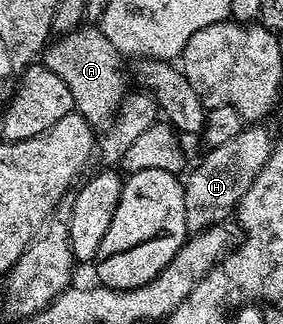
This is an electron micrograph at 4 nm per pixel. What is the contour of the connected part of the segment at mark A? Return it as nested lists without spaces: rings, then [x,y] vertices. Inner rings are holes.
[[[92,24],[81,25],[69,34],[49,41],[42,51],[42,65],[62,72],[62,84],[66,84],[70,96],[74,96],[75,113],[81,114],[94,128],[107,127],[129,93],[130,74],[124,71],[124,62],[125,55]]]

